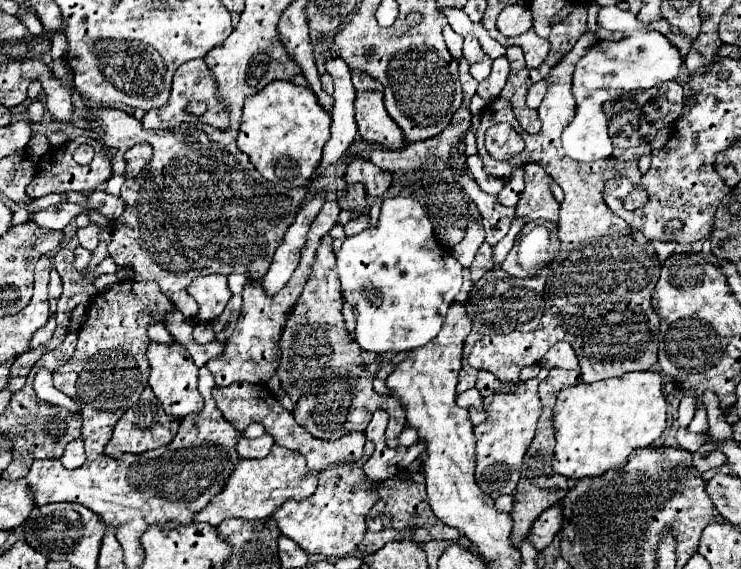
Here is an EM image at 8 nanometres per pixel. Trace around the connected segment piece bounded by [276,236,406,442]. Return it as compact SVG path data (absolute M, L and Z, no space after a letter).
M324 236L318 246L316 262L312 266L312 274L308 284L304 286L300 298L288 314L286 326L282 330L280 340L280 366L276 376L282 382L282 388L288 392L294 404L296 422L306 428L312 436L320 440L338 440L348 432L364 430L374 414L374 410L384 410L390 416L388 422L388 442L394 442L398 434L404 430L404 410L396 398L388 394L376 394L372 390L372 380L380 366L388 364L394 354L374 354L364 352L360 346L348 336L342 320L342 294L340 280L336 274L336 260L332 250L332 238Z

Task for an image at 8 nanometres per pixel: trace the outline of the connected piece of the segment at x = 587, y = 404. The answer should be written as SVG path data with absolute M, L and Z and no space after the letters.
M628 372L618 378L604 378L592 384L576 384L568 386L558 394L558 402L554 406L554 422L556 422L556 446L554 446L554 462L552 468L556 474L566 478L584 478L584 476L602 476L610 468L624 466L628 456L636 448L650 446L658 440L666 428L666 398L662 394L662 376L660 372Z

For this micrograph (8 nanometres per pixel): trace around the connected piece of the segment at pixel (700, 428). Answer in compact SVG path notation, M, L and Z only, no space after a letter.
M698 410L696 416L692 418L688 430L690 432L704 432L708 428L708 418L706 418L706 410Z

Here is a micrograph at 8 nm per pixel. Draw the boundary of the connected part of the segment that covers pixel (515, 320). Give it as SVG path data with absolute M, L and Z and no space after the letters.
M494 268L492 272L486 272L470 290L470 296L466 300L466 312L472 320L472 332L466 338L464 354L462 354L462 368L460 368L460 382L458 392L464 392L474 386L476 382L476 370L470 368L468 354L474 348L474 344L492 332L510 332L510 330L522 330L530 332L538 326L542 314L544 314L544 284L546 284L546 270L540 270L532 278L514 278L508 276L502 268Z

